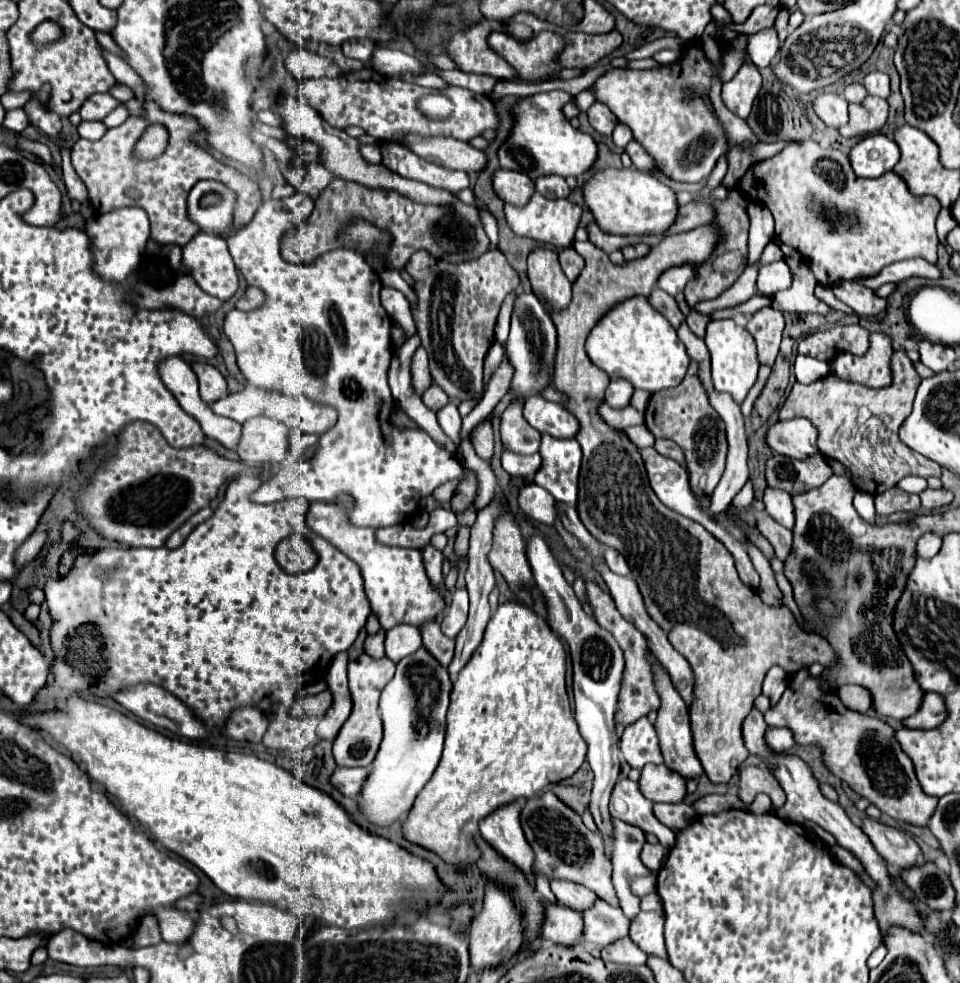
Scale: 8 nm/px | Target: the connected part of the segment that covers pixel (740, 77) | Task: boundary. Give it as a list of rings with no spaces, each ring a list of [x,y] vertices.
[[[742,65],[738,73],[722,85],[722,101],[724,105],[738,117],[748,117],[752,111],[752,103],[760,91],[762,77],[754,65]]]

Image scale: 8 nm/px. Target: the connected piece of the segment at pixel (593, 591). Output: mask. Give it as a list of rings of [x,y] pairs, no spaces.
[[[588,581],[586,583],[586,589],[588,589],[588,599],[592,603],[592,609],[594,609],[594,615],[596,615],[596,621],[608,629],[614,639],[618,641],[620,649],[624,651],[624,659],[626,659],[626,669],[624,669],[624,679],[622,679],[622,691],[620,691],[620,703],[618,703],[618,713],[616,713],[616,719],[622,723],[622,725],[628,725],[644,715],[648,715],[650,709],[658,709],[660,701],[658,701],[658,695],[654,691],[654,685],[652,685],[652,671],[650,671],[650,663],[646,661],[646,651],[648,651],[648,645],[646,645],[646,639],[644,635],[632,625],[628,623],[616,609],[612,597],[608,593],[604,593],[594,581]]]

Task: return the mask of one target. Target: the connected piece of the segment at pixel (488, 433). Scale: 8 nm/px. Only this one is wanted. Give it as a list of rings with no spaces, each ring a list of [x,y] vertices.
[[[484,423],[476,433],[474,433],[474,449],[480,459],[486,463],[492,463],[494,457],[494,437],[492,437],[492,425]]]

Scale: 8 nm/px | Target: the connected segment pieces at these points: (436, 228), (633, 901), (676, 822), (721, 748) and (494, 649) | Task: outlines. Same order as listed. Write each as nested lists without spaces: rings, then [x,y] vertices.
[[[334,179],[324,193],[316,199],[314,211],[310,219],[302,227],[290,229],[282,239],[282,257],[292,263],[310,263],[320,253],[330,249],[340,248],[338,231],[344,223],[354,218],[368,219],[374,225],[392,233],[392,247],[386,255],[386,261],[392,267],[404,267],[410,255],[418,249],[430,251],[436,259],[448,261],[468,261],[476,259],[488,251],[488,237],[484,233],[482,221],[478,211],[466,203],[456,203],[448,207],[434,207],[434,205],[420,205],[390,191],[372,191],[362,185],[354,185],[342,179]]]
[[[612,817],[612,883],[616,887],[620,907],[630,919],[640,913],[640,897],[632,893],[630,881],[652,875],[652,871],[640,859],[644,843],[646,837],[642,829]]]
[[[654,803],[654,815],[670,829],[684,829],[698,817],[694,807],[688,803]]]
[[[710,221],[710,223],[700,225],[700,227],[696,227],[696,229],[690,229],[690,231],[684,231],[684,233],[676,233],[676,235],[664,237],[658,245],[652,247],[652,251],[650,251],[646,257],[642,257],[640,261],[632,261],[632,263],[626,261],[624,265],[614,265],[614,263],[608,259],[608,255],[606,255],[602,249],[596,249],[596,245],[590,245],[590,241],[576,241],[576,251],[584,257],[586,267],[582,269],[582,273],[578,275],[578,279],[572,283],[572,301],[570,301],[570,305],[564,307],[564,309],[560,309],[560,311],[548,309],[552,321],[554,321],[556,329],[558,329],[556,373],[554,373],[552,385],[554,385],[554,389],[556,389],[558,393],[566,395],[564,409],[570,409],[570,413],[572,413],[572,415],[578,419],[578,423],[580,423],[580,431],[576,433],[576,441],[580,443],[584,457],[582,457],[582,469],[580,469],[580,485],[578,485],[578,487],[580,487],[578,515],[580,515],[584,527],[592,533],[592,537],[596,537],[596,541],[600,541],[600,543],[606,545],[606,547],[612,547],[612,549],[620,551],[620,553],[626,557],[628,565],[632,567],[632,577],[636,579],[636,583],[638,583],[638,587],[640,587],[640,593],[642,593],[642,597],[644,597],[644,603],[646,603],[646,609],[648,609],[650,617],[666,631],[668,641],[672,643],[672,647],[674,647],[680,655],[684,655],[686,661],[690,663],[692,673],[694,673],[694,701],[692,701],[692,705],[690,705],[690,721],[692,721],[694,749],[696,749],[696,755],[698,755],[698,759],[700,759],[700,763],[702,763],[706,775],[708,775],[714,783],[728,783],[730,777],[738,771],[740,763],[750,755],[748,749],[746,749],[746,745],[744,745],[744,737],[742,737],[742,721],[744,721],[744,717],[752,711],[754,699],[762,693],[762,681],[764,681],[766,671],[768,671],[772,665],[780,665],[780,667],[786,669],[786,673],[792,673],[792,671],[796,671],[798,667],[802,667],[802,665],[810,667],[814,661],[818,661],[820,665],[830,665],[830,663],[834,661],[834,651],[830,649],[830,645],[828,645],[824,639],[820,639],[820,635],[816,637],[816,635],[812,635],[812,633],[802,631],[800,625],[798,625],[798,621],[796,621],[796,617],[792,615],[792,611],[790,611],[788,607],[768,607],[768,605],[764,605],[762,599],[758,597],[758,591],[748,589],[748,587],[740,581],[738,571],[736,571],[736,565],[734,565],[734,557],[728,555],[728,549],[724,549],[724,543],[722,543],[722,541],[718,541],[712,533],[708,533],[700,523],[696,523],[696,521],[692,521],[692,519],[688,519],[688,517],[680,517],[680,513],[672,513],[672,509],[668,509],[666,505],[660,505],[658,497],[652,493],[652,487],[648,485],[646,469],[644,469],[644,463],[642,463],[642,457],[640,457],[638,447],[624,435],[624,431],[610,427],[610,425],[602,419],[602,415],[600,415],[600,411],[598,411],[598,407],[604,403],[604,393],[606,393],[606,387],[608,387],[610,377],[608,377],[602,369],[598,369],[598,367],[588,359],[588,355],[586,355],[586,351],[584,351],[584,343],[586,343],[586,339],[588,339],[588,333],[596,327],[596,323],[600,321],[600,317],[604,317],[604,313],[608,313],[608,311],[610,311],[612,307],[616,307],[620,301],[626,301],[626,299],[632,299],[632,297],[638,297],[638,295],[648,297],[648,295],[652,293],[652,289],[656,287],[656,277],[660,277],[660,273],[664,273],[664,269],[672,269],[672,267],[680,267],[680,265],[700,265],[700,263],[704,263],[704,259],[708,259],[708,255],[714,253],[716,245],[722,241],[722,237],[724,237],[724,235],[722,235],[720,227],[718,227],[714,221]]]
[[[506,601],[492,615],[488,629],[484,633],[484,641],[480,643],[480,647],[476,649],[472,659],[466,663],[466,667],[460,671],[458,679],[454,681],[454,689],[450,695],[450,707],[448,707],[448,727],[446,727],[444,753],[442,753],[440,765],[436,767],[436,773],[432,775],[432,781],[428,781],[428,785],[420,791],[420,797],[416,797],[416,803],[414,803],[406,823],[402,825],[404,835],[410,841],[414,841],[430,851],[436,851],[444,861],[448,861],[452,865],[468,865],[470,861],[476,861],[480,857],[480,851],[474,845],[474,837],[480,835],[478,821],[482,817],[486,817],[488,813],[492,813],[500,805],[516,801],[518,797],[530,799],[536,793],[540,793],[542,789],[546,789],[548,785],[558,783],[566,777],[572,777],[578,771],[578,767],[584,763],[584,759],[586,759],[586,741],[578,733],[578,725],[572,715],[572,707],[570,707],[570,699],[568,699],[568,691],[566,691],[566,649],[564,649],[560,637],[550,629],[548,621],[542,615],[538,615],[530,605],[526,605],[522,601]]]

